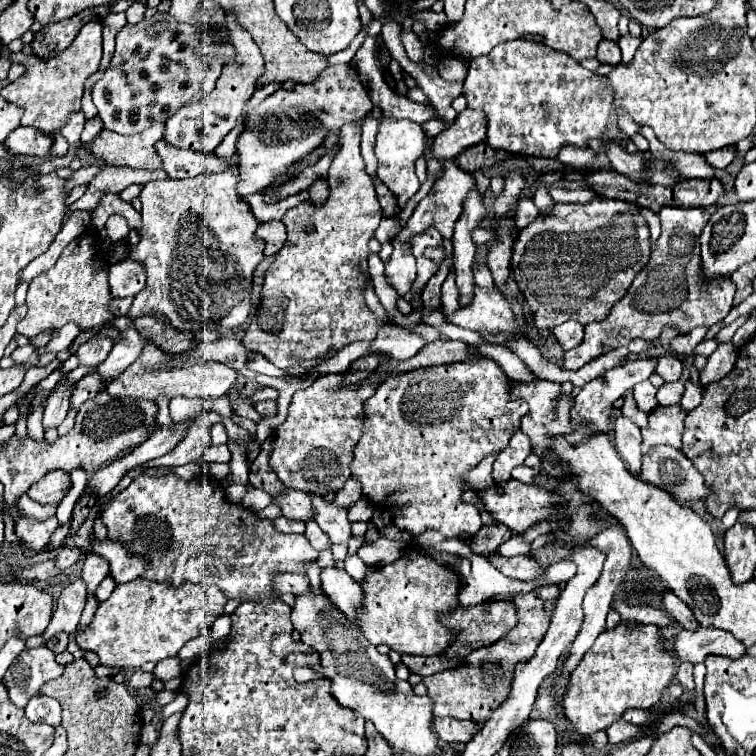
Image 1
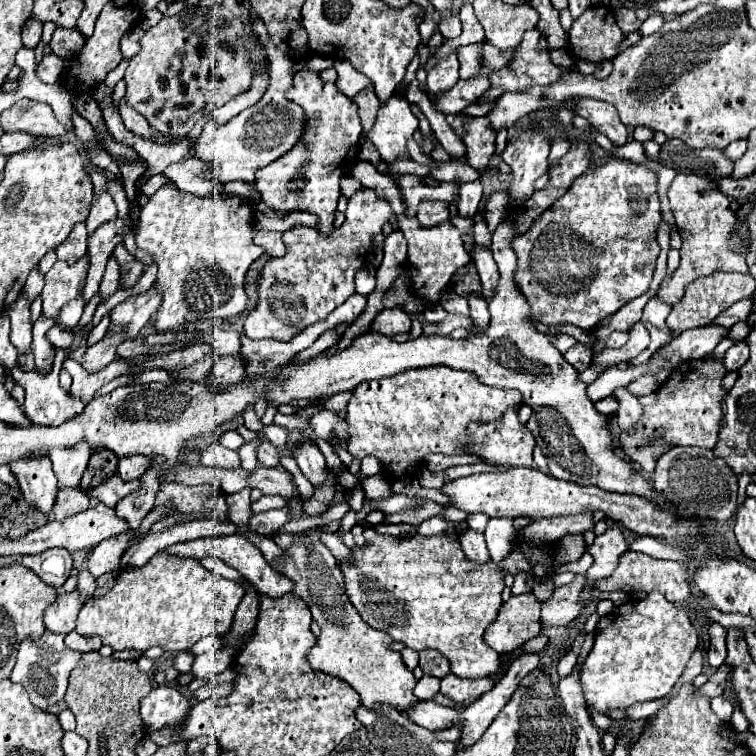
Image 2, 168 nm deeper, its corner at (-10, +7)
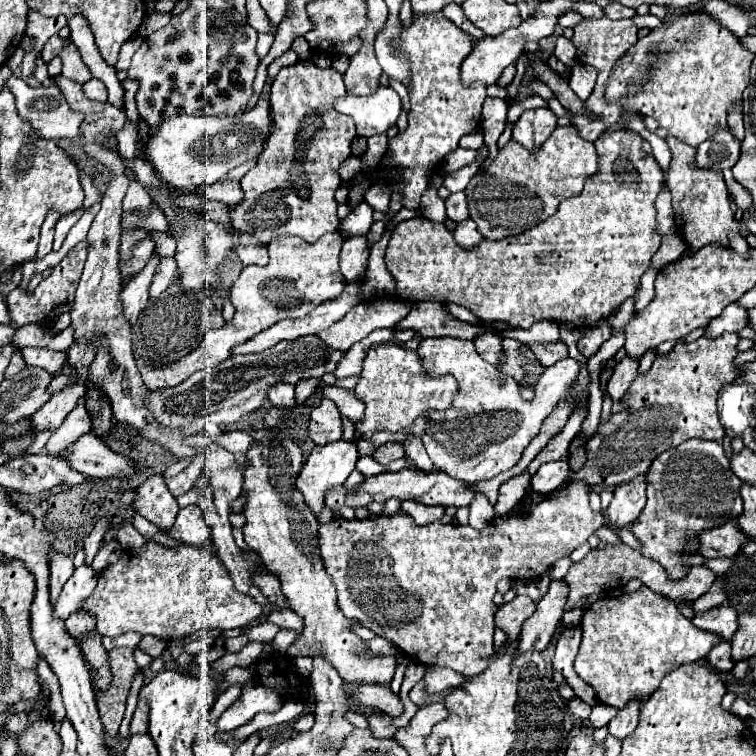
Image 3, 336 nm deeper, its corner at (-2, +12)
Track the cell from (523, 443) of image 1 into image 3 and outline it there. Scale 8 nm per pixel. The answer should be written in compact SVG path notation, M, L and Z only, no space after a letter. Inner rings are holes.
M723 332L723 336L715 340L705 334L695 342L677 344L665 356L657 356L651 370L633 380L627 396L623 396L623 410L613 414L597 430L595 438L589 440L595 440L595 446L593 456L587 454L585 466L575 472L567 462L543 464L531 478L533 490L549 494L569 480L585 480L589 486L619 486L637 474L645 474L661 452L689 438L721 440L725 428L717 414L717 394L743 374L743 368L735 366L737 342L739 334Z

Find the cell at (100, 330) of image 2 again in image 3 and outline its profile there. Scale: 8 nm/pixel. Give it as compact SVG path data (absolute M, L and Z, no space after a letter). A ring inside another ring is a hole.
M129 228L121 234L121 276L133 278L147 264L155 250L151 232L145 228Z

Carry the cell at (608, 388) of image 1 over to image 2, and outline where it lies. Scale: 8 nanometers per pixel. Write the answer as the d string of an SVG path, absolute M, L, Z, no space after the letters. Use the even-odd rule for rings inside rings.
M717 325L687 329L679 337L675 337L669 345L663 345L661 349L657 349L653 357L661 357L665 361L671 361L673 355L679 355L683 361L703 359L709 353L713 353L713 349L725 337L725 333L727 329Z

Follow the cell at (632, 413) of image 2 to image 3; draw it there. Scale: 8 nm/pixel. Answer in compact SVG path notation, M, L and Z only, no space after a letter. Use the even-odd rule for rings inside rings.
M625 356L623 360L617 362L617 366L613 368L613 374L609 378L607 390L613 398L613 402L619 402L623 398L623 394L629 390L631 382L637 376L637 368L639 368L639 360L631 360L629 356Z

